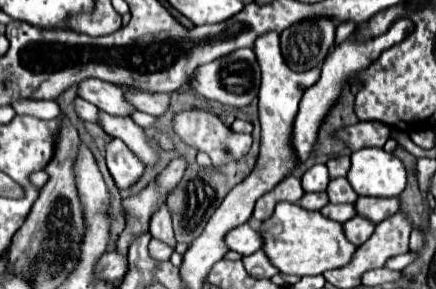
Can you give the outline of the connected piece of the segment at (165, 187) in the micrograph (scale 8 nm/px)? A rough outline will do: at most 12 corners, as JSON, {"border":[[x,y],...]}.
{"border":[[175,155],[139,195],[123,199],[127,227],[117,249],[149,229],[153,209],[179,183],[187,159]]}

